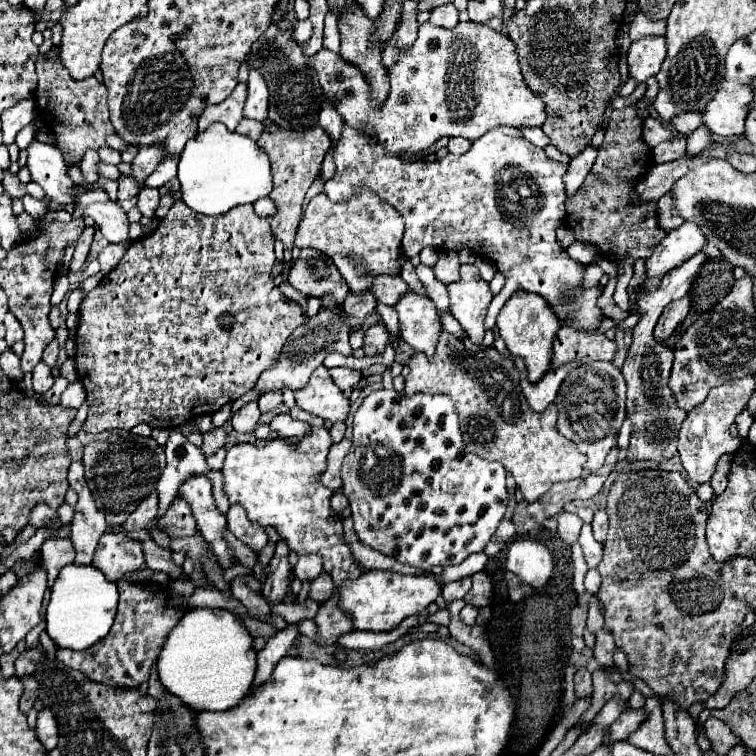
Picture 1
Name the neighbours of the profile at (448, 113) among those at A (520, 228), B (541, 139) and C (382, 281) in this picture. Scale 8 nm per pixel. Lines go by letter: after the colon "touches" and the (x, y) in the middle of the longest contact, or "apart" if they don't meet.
A: touches (375, 138)
B: touches (531, 127)
C: apart

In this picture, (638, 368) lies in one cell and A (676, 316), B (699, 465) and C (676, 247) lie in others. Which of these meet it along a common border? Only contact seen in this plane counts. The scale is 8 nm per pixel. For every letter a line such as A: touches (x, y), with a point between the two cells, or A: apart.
A: touches (662, 312)
B: touches (678, 432)
C: touches (681, 264)

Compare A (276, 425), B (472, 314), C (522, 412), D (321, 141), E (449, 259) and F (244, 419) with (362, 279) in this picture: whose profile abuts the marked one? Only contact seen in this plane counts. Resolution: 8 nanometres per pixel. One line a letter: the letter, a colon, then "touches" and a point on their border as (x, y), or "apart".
A: apart
B: apart
C: apart
D: touches (297, 227)
E: apart
F: apart

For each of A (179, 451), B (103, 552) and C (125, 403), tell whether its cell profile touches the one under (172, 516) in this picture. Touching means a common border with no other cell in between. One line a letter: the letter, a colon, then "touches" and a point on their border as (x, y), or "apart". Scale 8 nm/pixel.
A: touches (166, 511)
B: apart
C: apart

